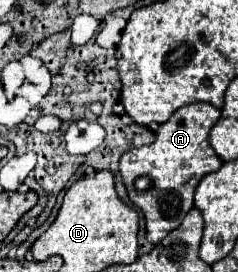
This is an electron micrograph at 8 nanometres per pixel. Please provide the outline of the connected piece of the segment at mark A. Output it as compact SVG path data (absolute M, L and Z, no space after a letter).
M193 102L181 106L171 118L157 128L153 144L127 150L119 160L119 172L127 188L129 200L143 212L147 222L147 240L157 244L171 230L175 230L183 216L193 208L193 192L199 180L221 168L221 158L209 146L207 136L211 126L219 120L221 110L209 102Z

